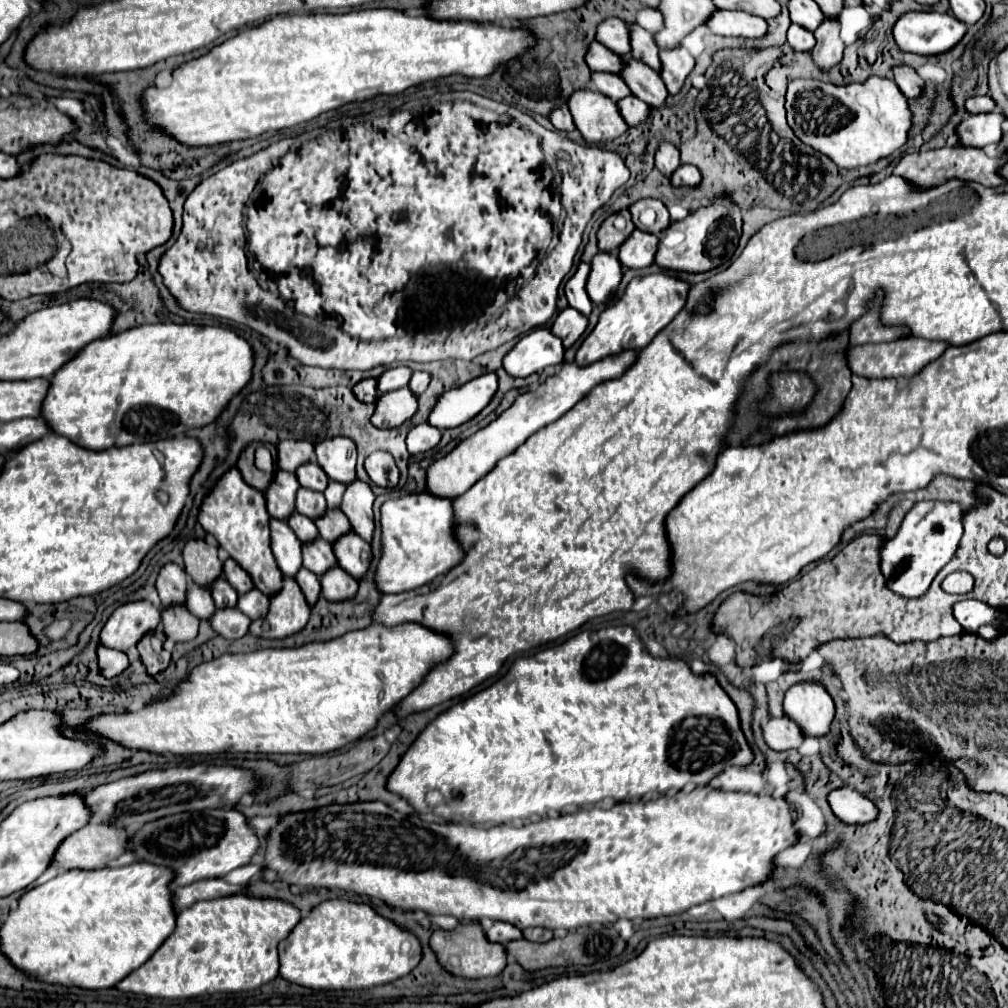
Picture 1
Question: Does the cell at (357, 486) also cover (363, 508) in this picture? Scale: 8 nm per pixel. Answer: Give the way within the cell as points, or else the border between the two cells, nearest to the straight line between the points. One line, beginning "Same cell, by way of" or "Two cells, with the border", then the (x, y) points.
Same cell, by way of (360, 497)

